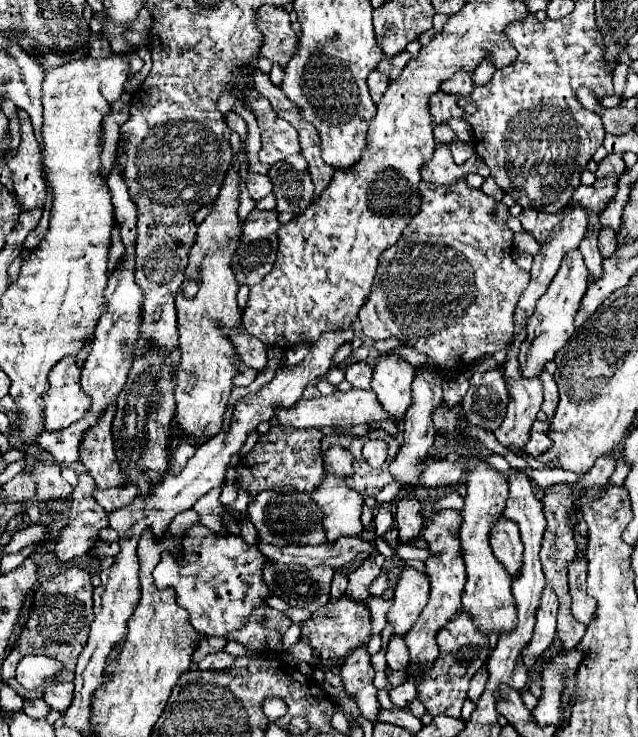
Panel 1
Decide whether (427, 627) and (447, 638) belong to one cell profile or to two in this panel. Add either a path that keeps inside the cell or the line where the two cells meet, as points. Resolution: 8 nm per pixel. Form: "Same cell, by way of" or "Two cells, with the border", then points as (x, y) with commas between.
Two cells, with the border (417, 699), (417, 679), (421, 679), (423, 673), (432, 667), (434, 660), (438, 659), (438, 630), (445, 627), (463, 609)

